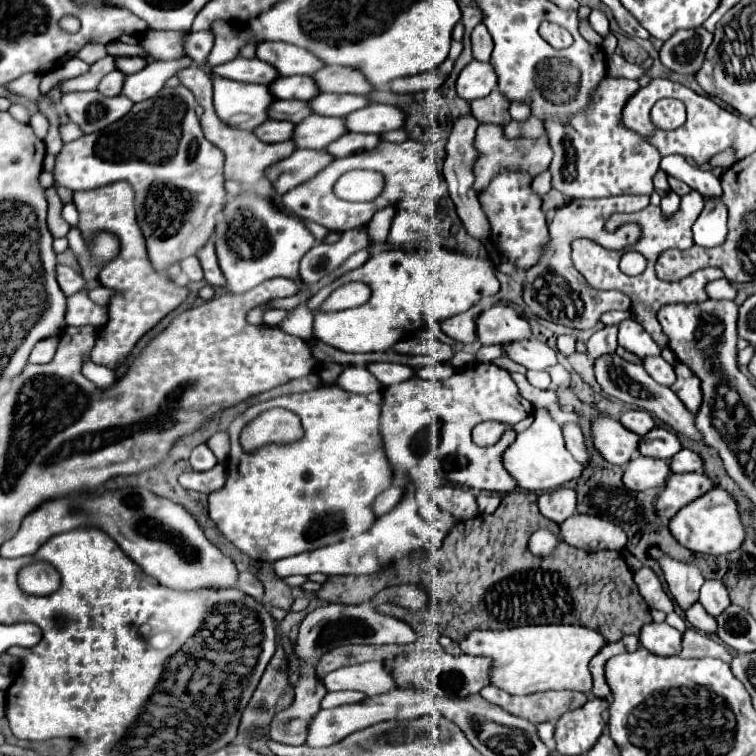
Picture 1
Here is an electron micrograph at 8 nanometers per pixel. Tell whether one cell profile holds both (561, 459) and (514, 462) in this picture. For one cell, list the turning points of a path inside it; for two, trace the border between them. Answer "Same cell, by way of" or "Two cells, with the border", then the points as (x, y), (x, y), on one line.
Same cell, by way of (538, 456)

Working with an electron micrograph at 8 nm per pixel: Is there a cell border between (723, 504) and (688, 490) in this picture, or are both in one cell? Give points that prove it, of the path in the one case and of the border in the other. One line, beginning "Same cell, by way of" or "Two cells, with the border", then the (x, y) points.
Two cells, with the border (668, 523), (687, 504), (697, 500), (697, 498), (706, 494), (709, 490), (716, 488), (716, 486)

